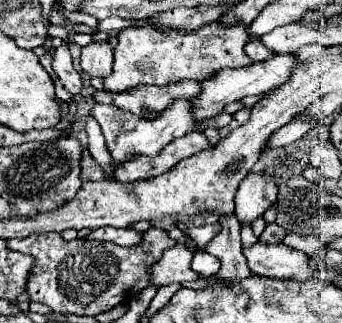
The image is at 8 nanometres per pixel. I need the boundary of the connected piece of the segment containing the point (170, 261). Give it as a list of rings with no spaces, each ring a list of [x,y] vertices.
[[[177,243],[175,247],[167,249],[163,257],[151,265],[151,285],[163,287],[171,283],[183,283],[183,281],[195,281],[197,273],[191,271],[191,259],[193,253],[183,245]]]

